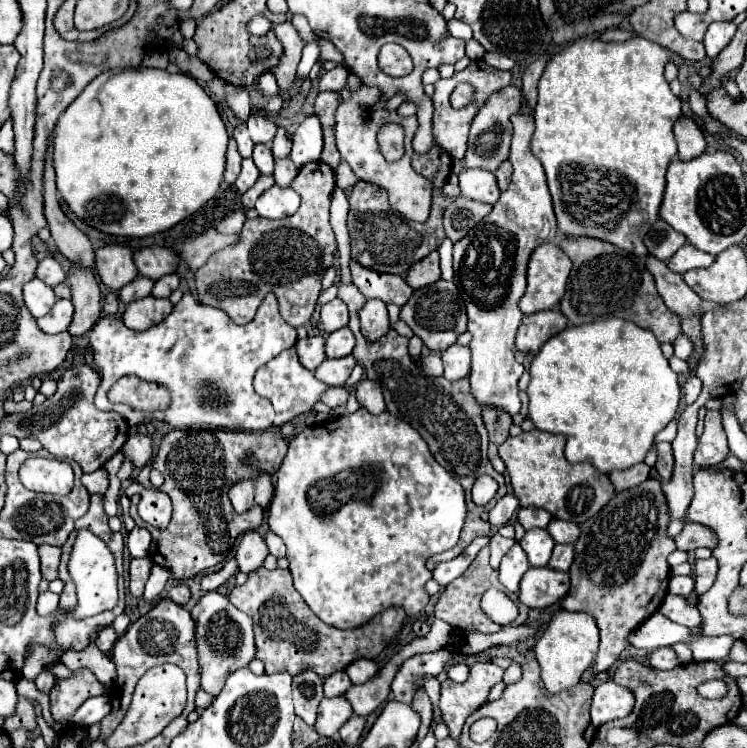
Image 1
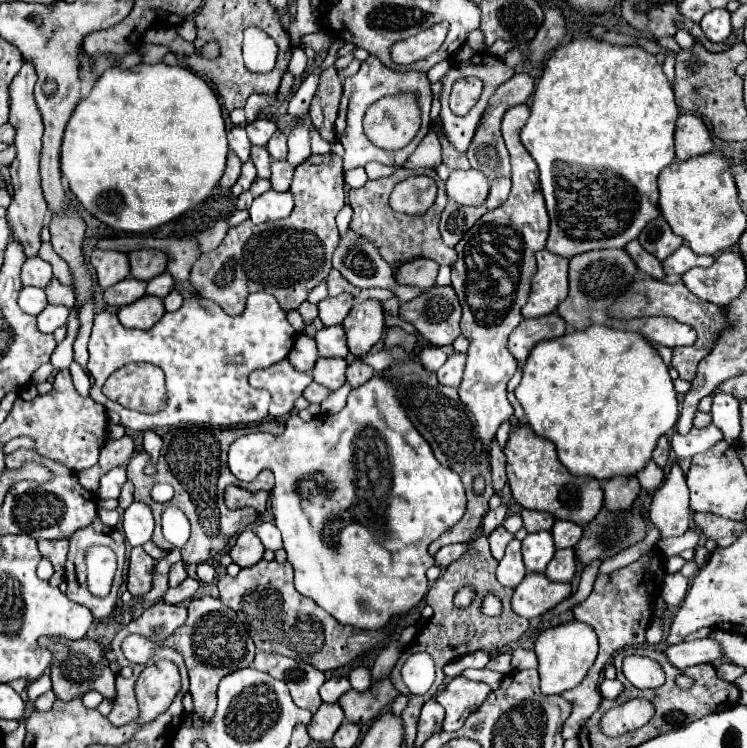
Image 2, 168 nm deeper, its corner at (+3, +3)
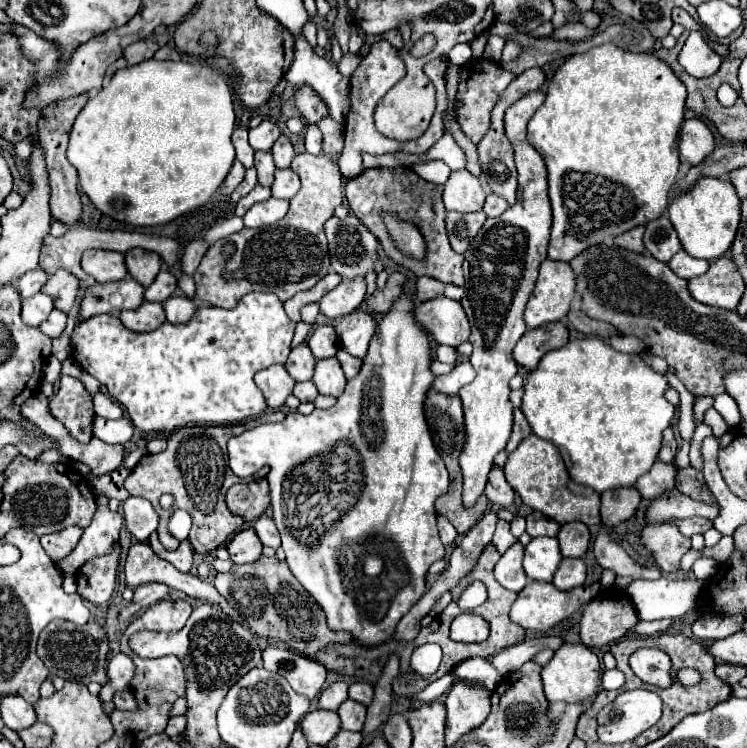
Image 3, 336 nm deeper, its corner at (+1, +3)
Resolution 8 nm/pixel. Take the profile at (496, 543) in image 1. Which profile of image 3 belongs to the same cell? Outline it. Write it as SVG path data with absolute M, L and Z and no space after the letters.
M500 519L498 525L496 525L496 533L494 533L492 545L494 545L500 553L506 553L506 549L512 547L514 543L516 543L516 537L510 533L510 523Z

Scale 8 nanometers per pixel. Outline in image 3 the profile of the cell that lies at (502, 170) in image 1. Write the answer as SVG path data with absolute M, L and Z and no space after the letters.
M490 193L490 195L486 197L486 203L484 203L484 209L482 209L482 211L484 211L488 217L498 217L506 207L508 207L508 201L506 201L502 195Z

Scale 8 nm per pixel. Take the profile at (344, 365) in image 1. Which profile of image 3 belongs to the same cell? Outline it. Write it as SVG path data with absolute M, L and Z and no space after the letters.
M336 357L318 361L312 381L322 395L338 397L344 391L344 385L346 385L346 377L344 377L344 371L340 367L340 361Z

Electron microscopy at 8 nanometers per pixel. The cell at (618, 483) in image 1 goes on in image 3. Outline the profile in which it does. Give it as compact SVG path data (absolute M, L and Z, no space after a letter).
M618 487L618 489L610 489L602 493L602 523L604 525L618 525L622 521L628 521L638 505L642 501L642 495L636 487Z

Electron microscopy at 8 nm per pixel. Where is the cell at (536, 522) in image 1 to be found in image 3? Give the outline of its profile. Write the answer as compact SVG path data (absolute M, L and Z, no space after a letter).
M532 511L528 517L526 517L526 533L530 537L542 537L542 535L548 535L548 537L556 537L558 531L560 531L560 525L554 521L554 519L548 519L544 513L540 511Z

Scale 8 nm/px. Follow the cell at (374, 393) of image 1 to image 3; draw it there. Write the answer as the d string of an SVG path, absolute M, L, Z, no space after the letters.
M340 349L336 357L338 357L338 361L342 363L342 369L344 369L344 373L346 373L346 379L354 379L354 377L360 373L360 369L362 369L362 359L356 359L356 357L348 355L344 349Z

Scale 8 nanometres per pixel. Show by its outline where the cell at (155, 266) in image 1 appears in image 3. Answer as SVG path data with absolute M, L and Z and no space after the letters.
M130 249L130 251L126 251L126 267L128 267L128 275L132 279L136 279L140 285L148 287L158 275L158 271L162 267L162 259L154 251Z

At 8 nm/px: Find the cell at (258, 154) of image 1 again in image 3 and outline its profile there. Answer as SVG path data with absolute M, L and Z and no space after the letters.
M258 151L254 159L256 159L254 165L258 169L258 183L264 187L270 187L274 181L274 171L276 171L272 155L268 151Z

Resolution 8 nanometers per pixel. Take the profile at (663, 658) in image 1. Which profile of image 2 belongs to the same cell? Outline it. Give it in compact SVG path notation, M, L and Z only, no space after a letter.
M698 639L698 641L682 641L678 645L670 645L666 649L666 655L674 667L684 671L690 665L700 665L700 663L714 663L716 659L724 661L722 647L716 639Z

